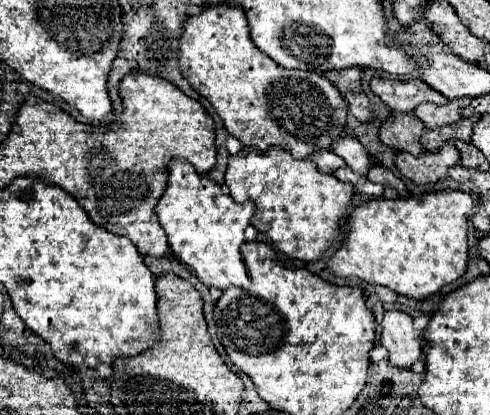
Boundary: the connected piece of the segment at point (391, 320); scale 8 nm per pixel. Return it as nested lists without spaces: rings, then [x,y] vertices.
[[[390,310],[382,320],[382,346],[388,350],[388,358],[398,368],[410,368],[424,356],[422,340],[414,334],[412,318],[406,312]]]

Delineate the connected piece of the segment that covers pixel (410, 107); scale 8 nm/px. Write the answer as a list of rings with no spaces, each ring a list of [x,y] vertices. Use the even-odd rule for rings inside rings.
[[[372,78],[370,88],[376,96],[380,96],[392,112],[414,112],[418,104],[446,104],[448,100],[440,96],[434,88],[430,88],[424,80],[388,80],[388,78]]]

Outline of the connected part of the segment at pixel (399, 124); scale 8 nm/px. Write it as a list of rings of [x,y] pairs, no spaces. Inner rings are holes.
[[[392,114],[380,128],[380,140],[394,150],[422,156],[424,148],[420,144],[420,136],[424,134],[424,128],[424,122],[412,114]]]

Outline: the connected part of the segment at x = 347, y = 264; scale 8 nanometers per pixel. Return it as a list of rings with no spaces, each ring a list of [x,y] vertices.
[[[462,190],[430,192],[418,202],[416,198],[364,202],[350,214],[346,240],[330,258],[328,268],[340,278],[360,278],[368,284],[388,286],[402,296],[426,300],[466,272],[466,222],[472,206],[472,196]]]

